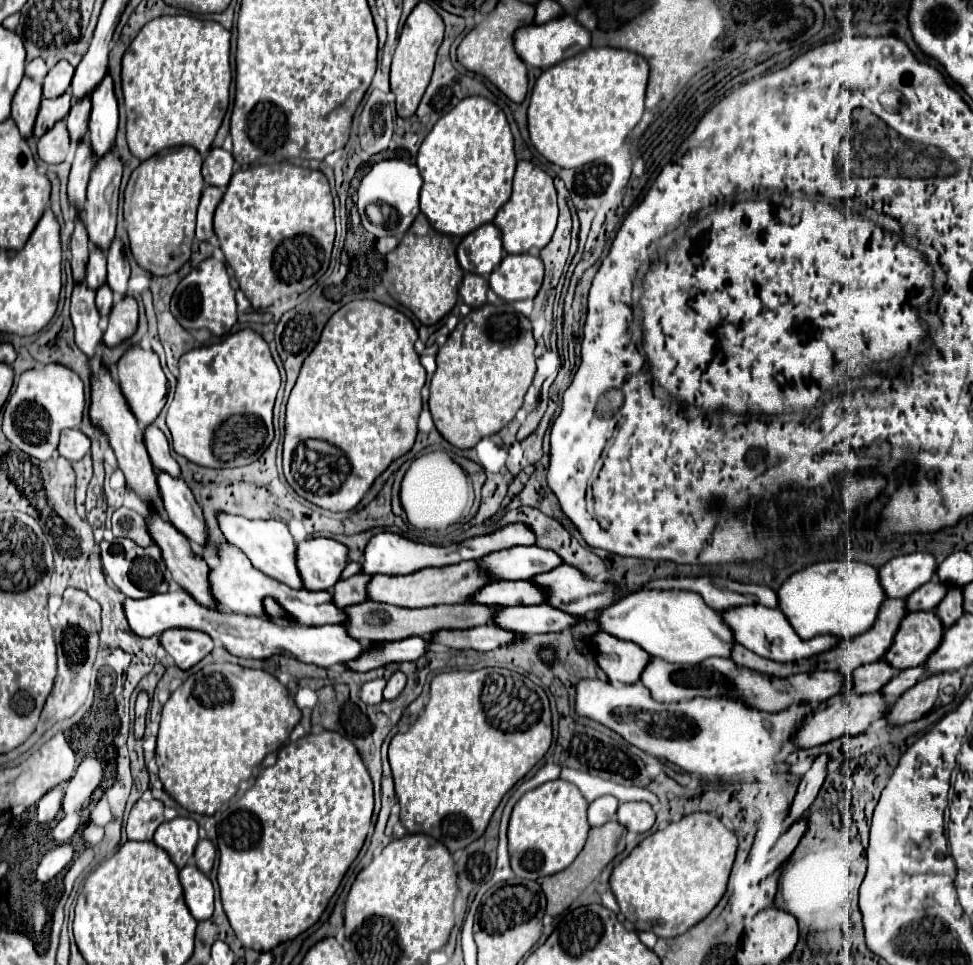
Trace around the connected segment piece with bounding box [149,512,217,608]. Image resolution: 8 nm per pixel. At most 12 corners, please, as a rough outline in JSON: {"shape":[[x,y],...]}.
{"shape":[[149,512],[149,532],[173,580],[205,608],[209,566],[191,542],[159,512]]}

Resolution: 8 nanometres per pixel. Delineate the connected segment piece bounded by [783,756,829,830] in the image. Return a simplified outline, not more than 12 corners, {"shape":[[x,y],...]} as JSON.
{"shape":[[827,756],[803,776],[783,830],[809,810],[823,780]]}

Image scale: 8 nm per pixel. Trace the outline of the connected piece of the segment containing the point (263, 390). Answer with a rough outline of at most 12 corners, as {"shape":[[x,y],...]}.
{"shape":[[245,328],[179,360],[173,450],[261,458],[281,384]]}

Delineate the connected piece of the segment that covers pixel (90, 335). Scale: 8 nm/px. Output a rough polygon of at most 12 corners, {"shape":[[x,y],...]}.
{"shape":[[75,284],[71,320],[75,342],[89,358],[103,340],[95,292]]}

